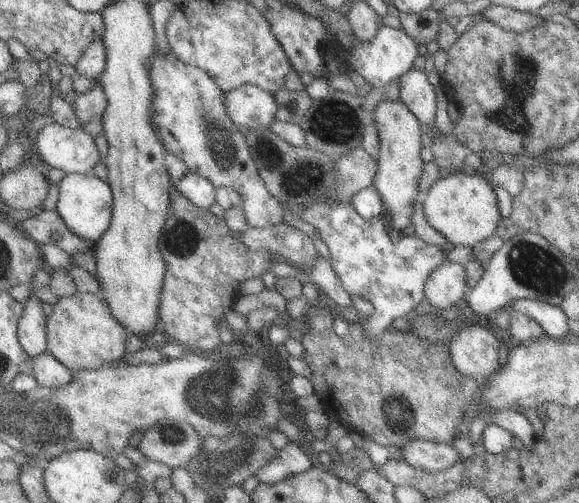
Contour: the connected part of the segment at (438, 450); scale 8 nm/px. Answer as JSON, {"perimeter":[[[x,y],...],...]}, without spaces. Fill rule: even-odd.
{"perimeter":[[[414,440],[400,448],[402,460],[415,469],[436,472],[443,471],[460,462],[456,447],[427,440]]]}

